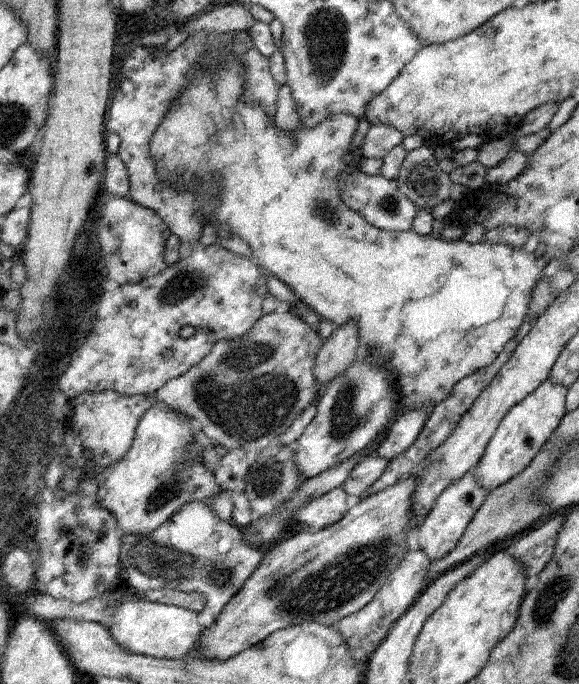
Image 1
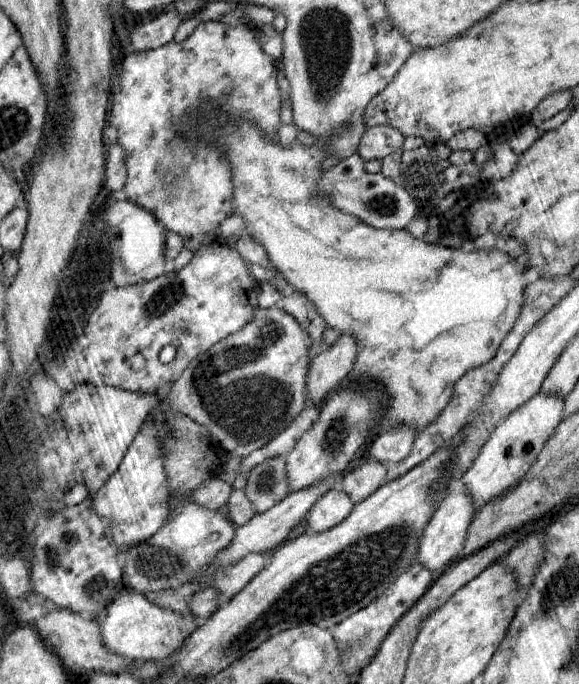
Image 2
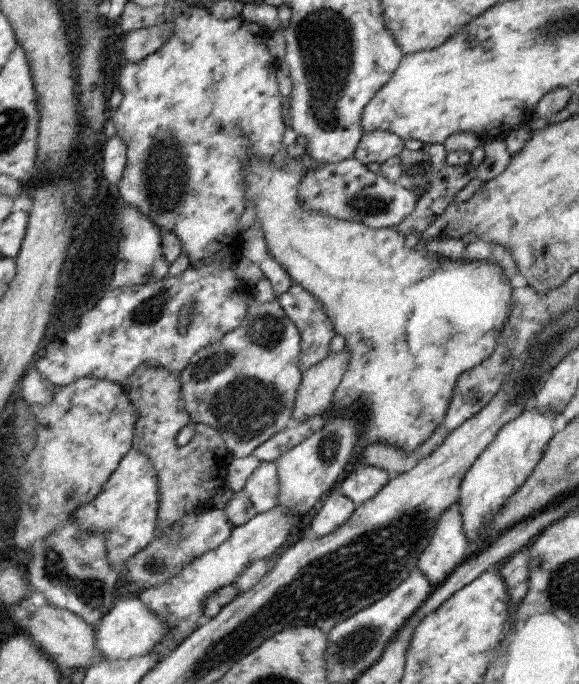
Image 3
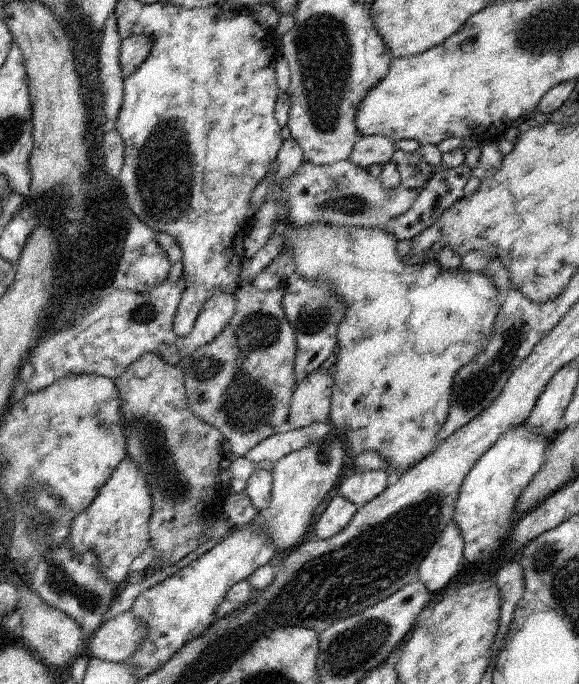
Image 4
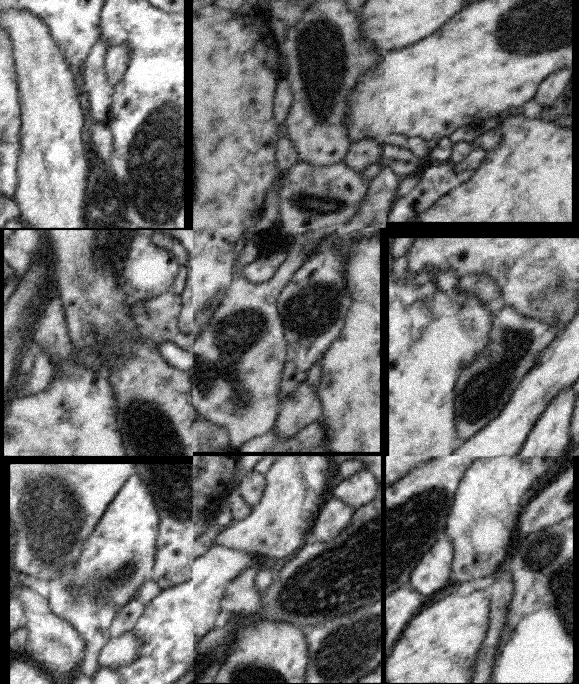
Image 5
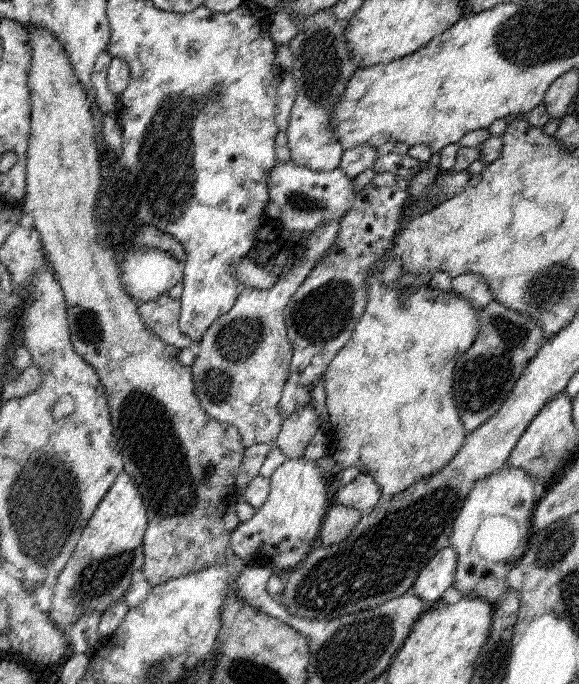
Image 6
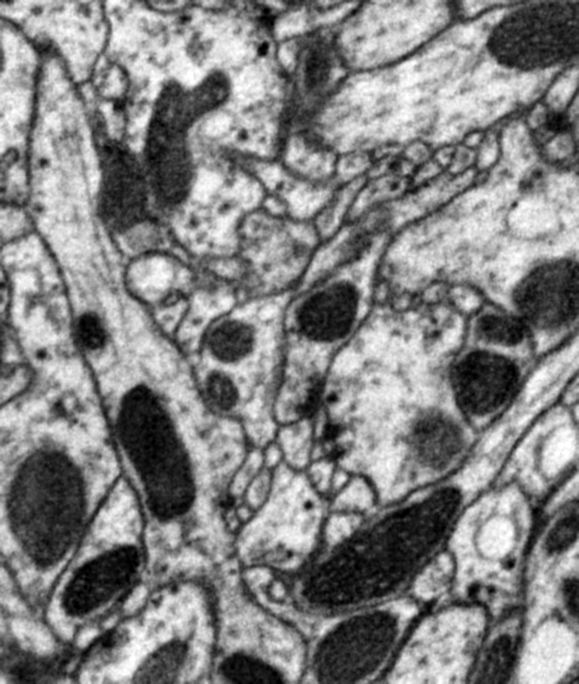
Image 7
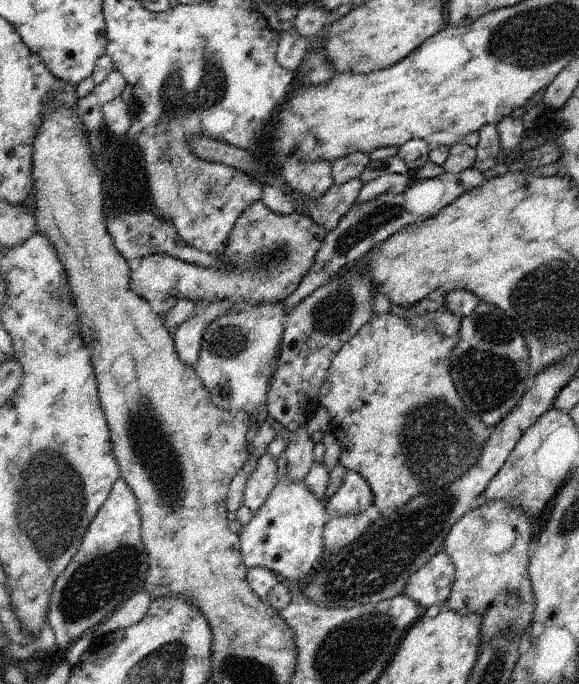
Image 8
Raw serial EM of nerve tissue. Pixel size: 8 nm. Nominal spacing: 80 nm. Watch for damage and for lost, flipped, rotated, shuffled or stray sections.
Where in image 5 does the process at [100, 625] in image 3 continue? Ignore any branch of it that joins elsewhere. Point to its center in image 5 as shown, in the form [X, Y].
[121, 652]

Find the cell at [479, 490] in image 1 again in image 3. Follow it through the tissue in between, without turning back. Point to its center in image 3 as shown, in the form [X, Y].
[448, 549]

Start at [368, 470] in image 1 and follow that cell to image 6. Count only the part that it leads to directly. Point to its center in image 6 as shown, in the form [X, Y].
[363, 494]

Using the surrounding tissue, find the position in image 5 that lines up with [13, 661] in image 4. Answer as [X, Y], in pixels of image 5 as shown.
[23, 669]

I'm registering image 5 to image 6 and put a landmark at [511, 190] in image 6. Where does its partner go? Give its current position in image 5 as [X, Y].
[504, 184]

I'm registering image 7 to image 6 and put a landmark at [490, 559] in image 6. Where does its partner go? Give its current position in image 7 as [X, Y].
[490, 559]

